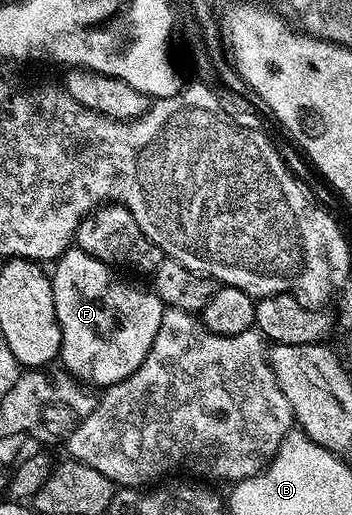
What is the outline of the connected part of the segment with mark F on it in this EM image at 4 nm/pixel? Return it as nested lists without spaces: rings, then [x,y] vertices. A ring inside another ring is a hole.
[[[71,248],[57,259],[52,270],[54,283],[54,316],[57,325],[62,327],[62,352],[65,373],[71,374],[79,382],[90,388],[105,388],[122,382],[148,356],[152,348],[152,340],[156,340],[156,332],[160,328],[164,309],[153,289],[141,290],[138,286],[129,286],[111,267],[105,266],[100,260],[88,256],[77,248]]]

